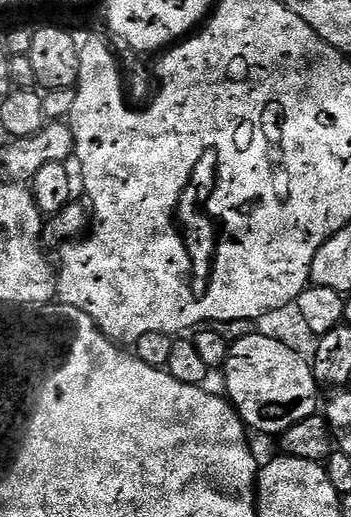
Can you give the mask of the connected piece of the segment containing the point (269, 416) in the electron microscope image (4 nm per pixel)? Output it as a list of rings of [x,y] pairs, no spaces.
[[[255,331],[229,344],[222,376],[228,388],[227,400],[232,402],[249,430],[282,435],[294,423],[317,416],[318,386],[310,361],[277,339],[268,339]]]

